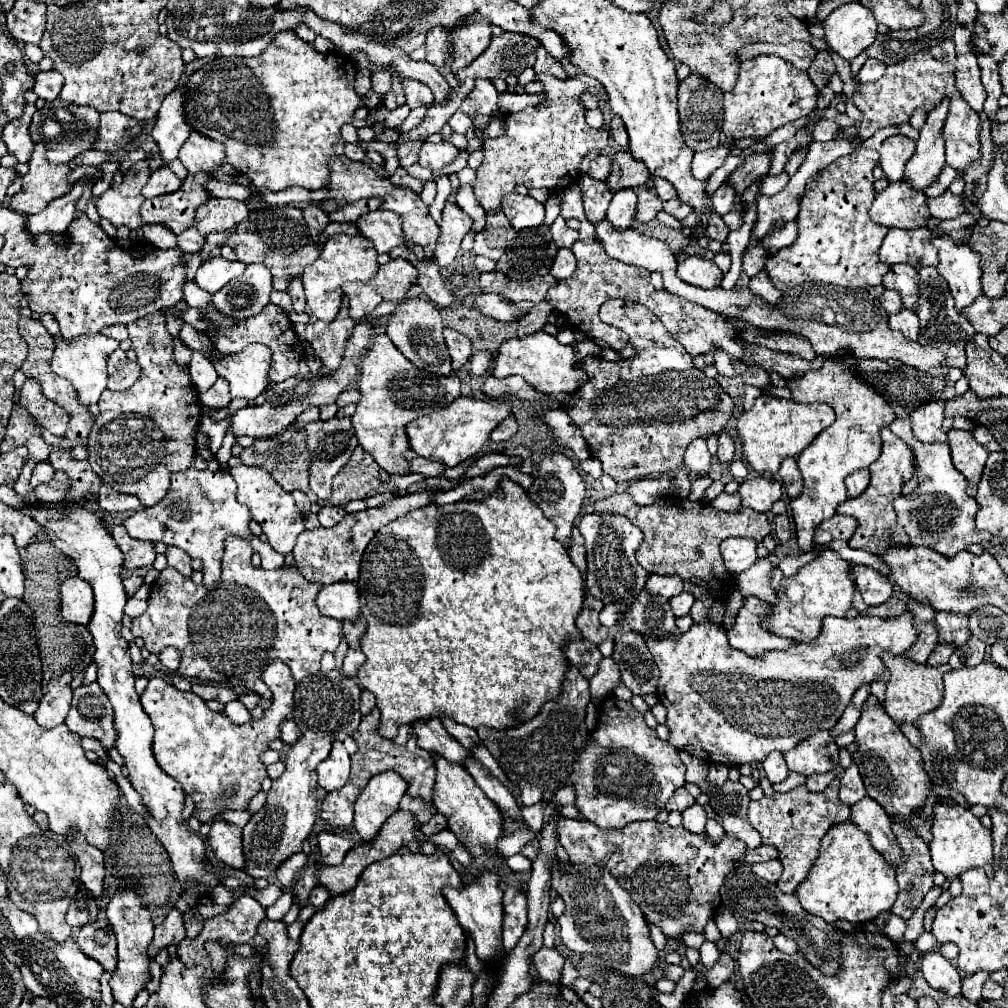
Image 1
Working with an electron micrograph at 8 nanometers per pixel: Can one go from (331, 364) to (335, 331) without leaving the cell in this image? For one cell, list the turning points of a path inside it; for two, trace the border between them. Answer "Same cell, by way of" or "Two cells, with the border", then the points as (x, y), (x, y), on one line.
Same cell, by way of (337, 348)

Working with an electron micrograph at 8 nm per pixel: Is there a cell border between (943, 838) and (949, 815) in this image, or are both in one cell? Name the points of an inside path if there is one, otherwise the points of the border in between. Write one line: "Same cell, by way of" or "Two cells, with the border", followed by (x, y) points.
Same cell, by way of (941, 817)

